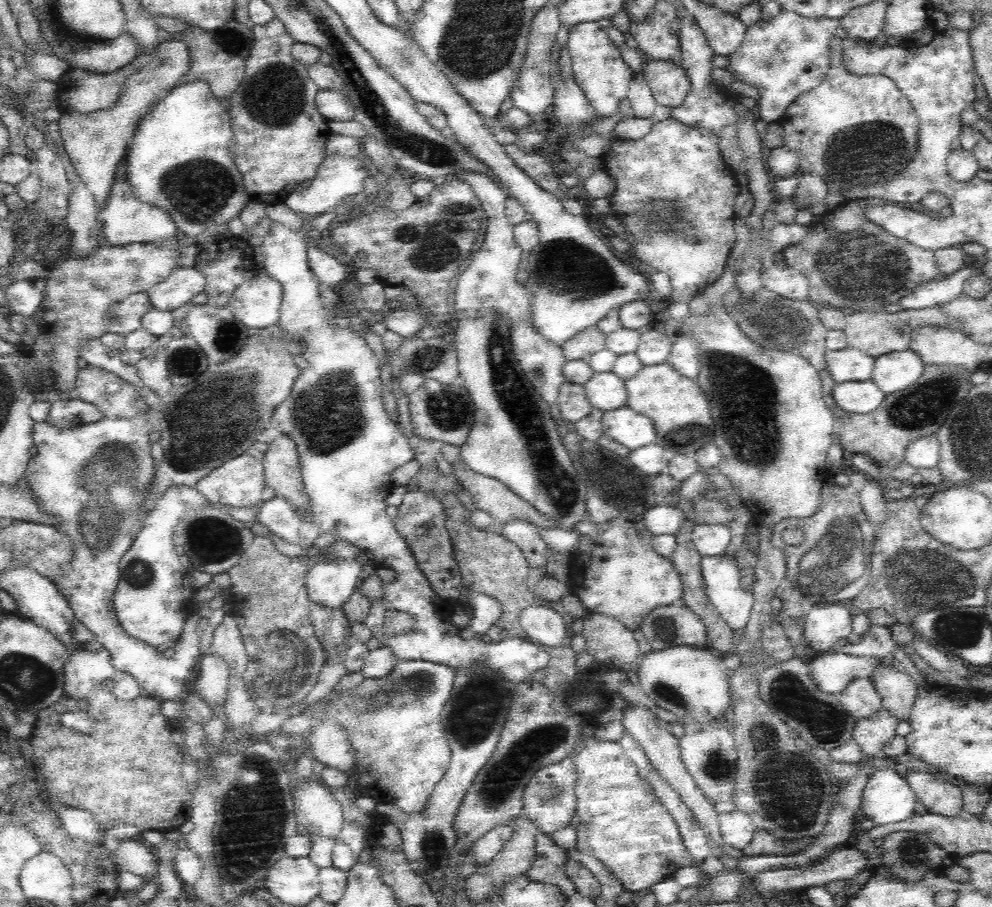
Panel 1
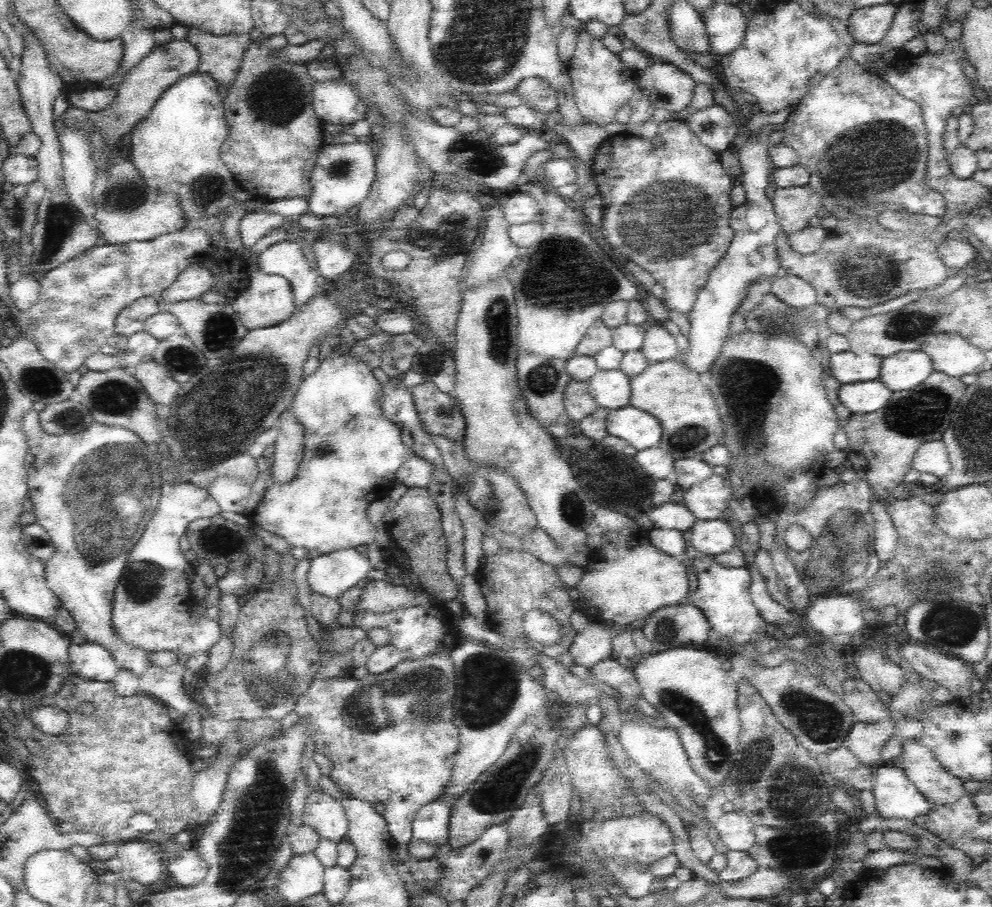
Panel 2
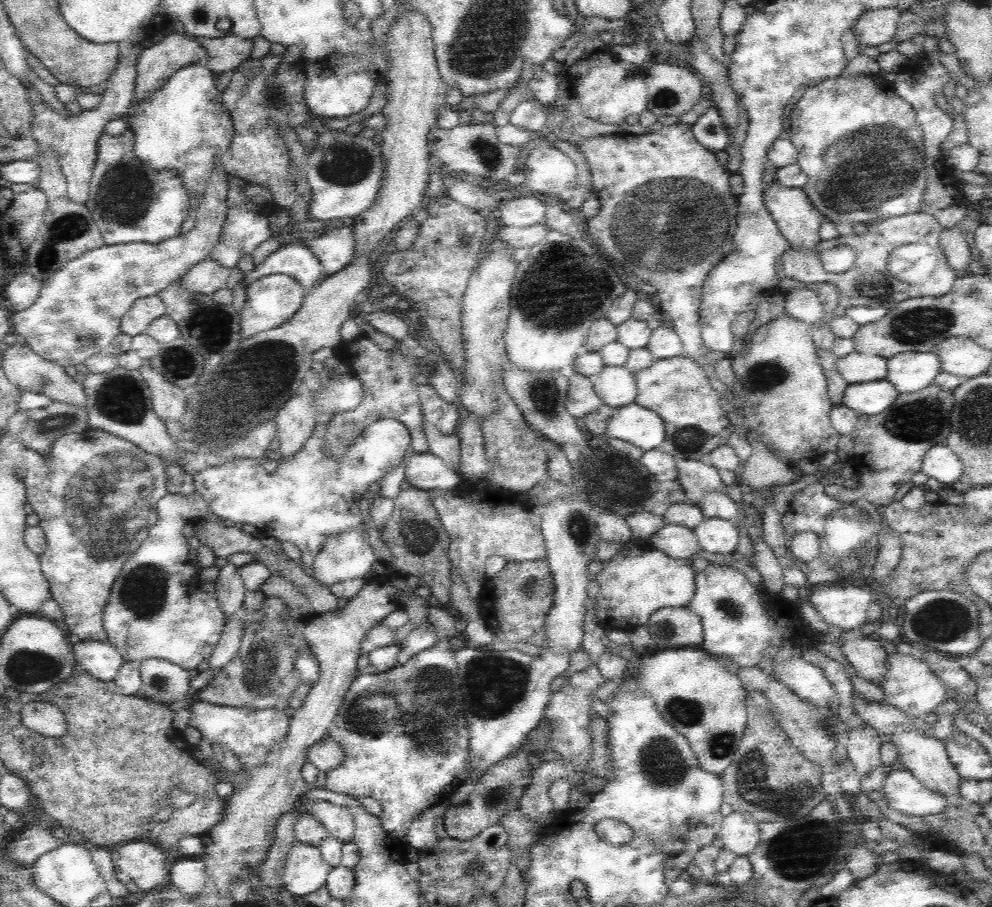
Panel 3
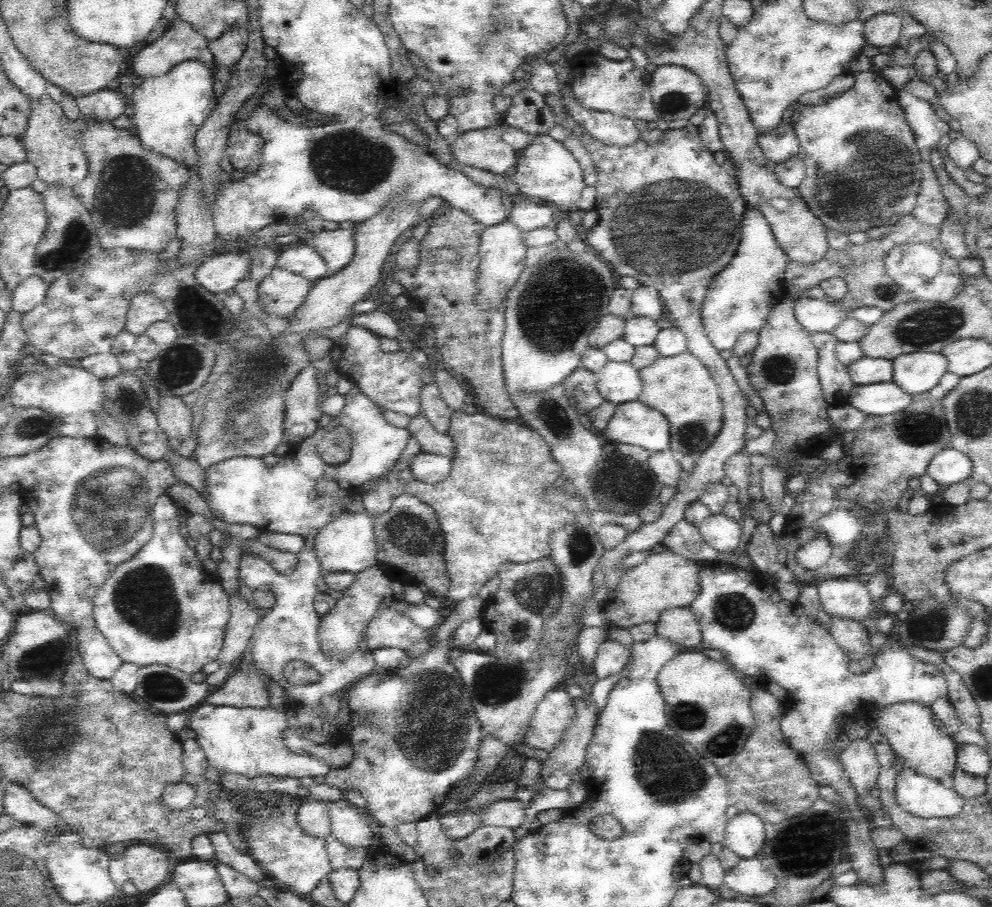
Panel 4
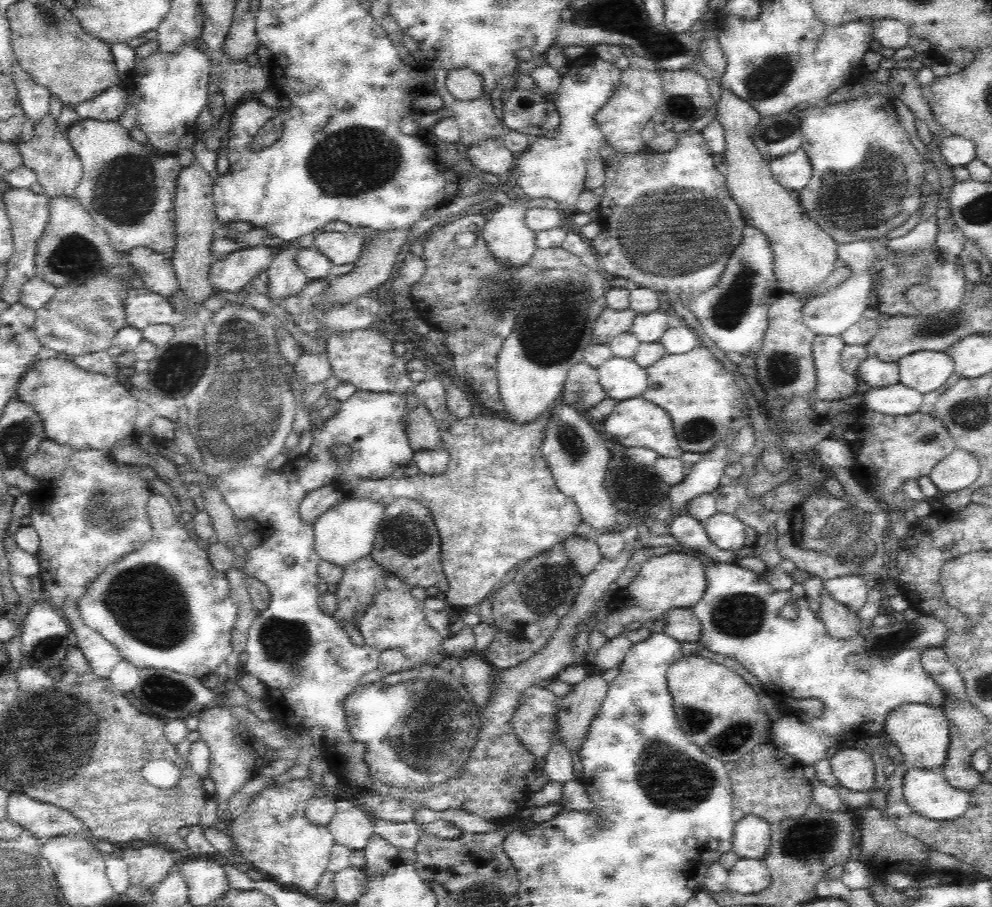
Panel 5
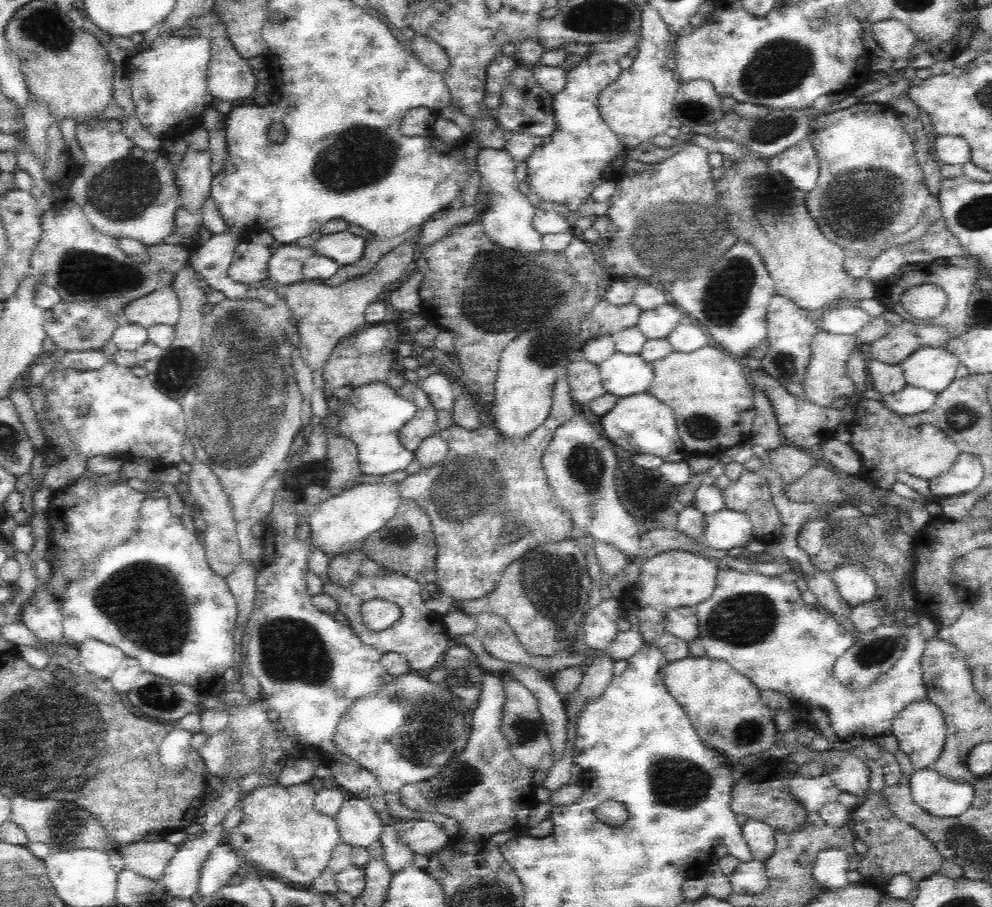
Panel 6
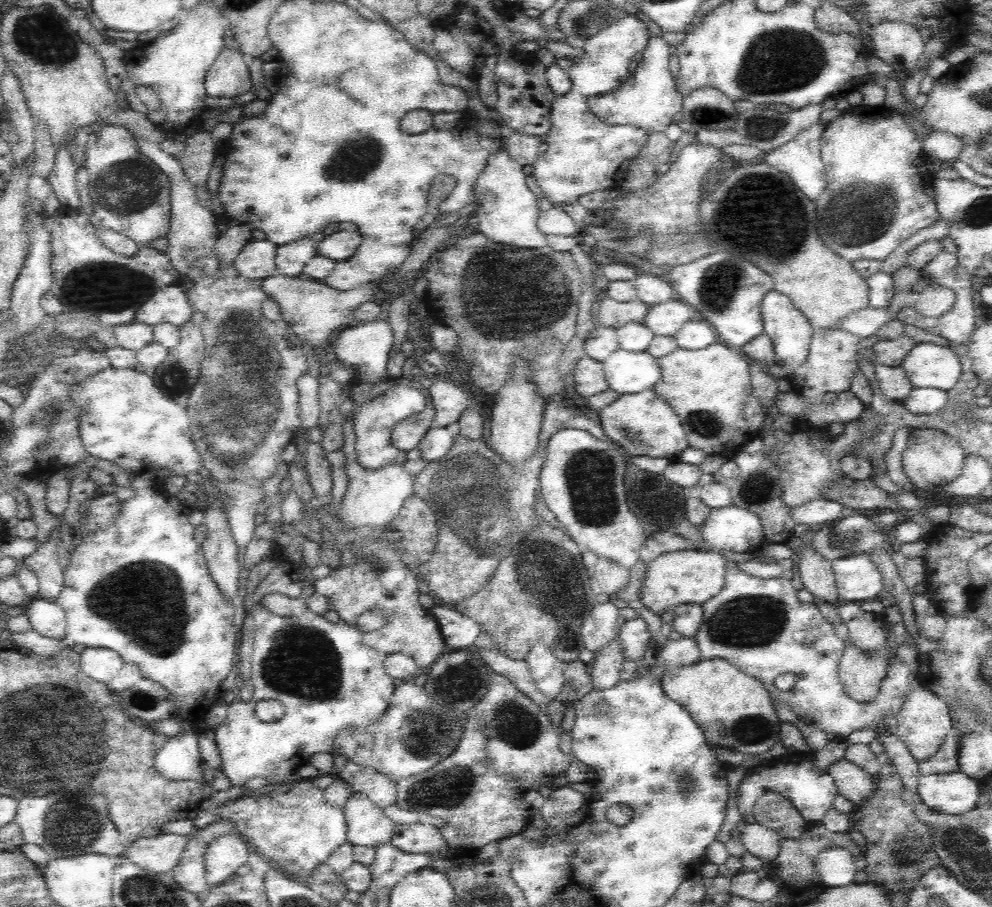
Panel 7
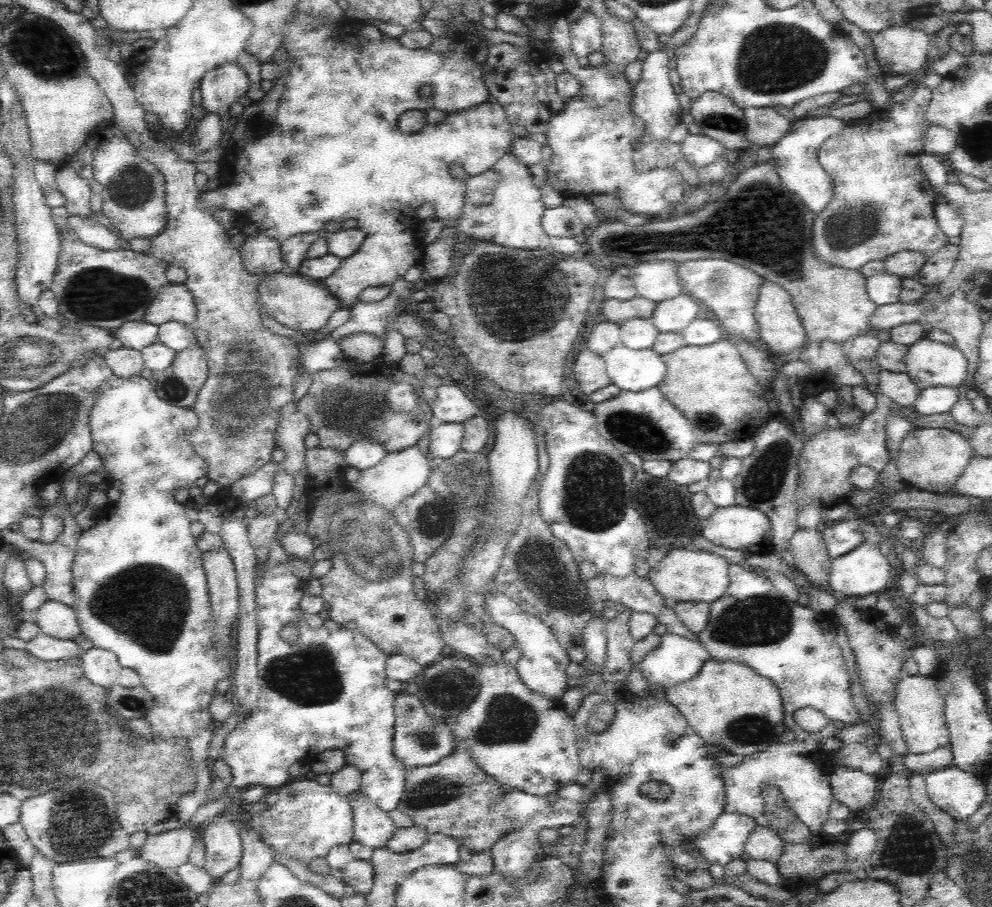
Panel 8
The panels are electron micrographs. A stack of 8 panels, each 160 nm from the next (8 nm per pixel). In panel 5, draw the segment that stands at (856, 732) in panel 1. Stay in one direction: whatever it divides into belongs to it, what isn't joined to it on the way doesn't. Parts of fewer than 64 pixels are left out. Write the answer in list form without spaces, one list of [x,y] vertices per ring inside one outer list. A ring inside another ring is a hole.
[[[862,744],[838,749],[829,764],[841,787],[856,792],[873,789],[876,768],[870,753],[863,750]]]

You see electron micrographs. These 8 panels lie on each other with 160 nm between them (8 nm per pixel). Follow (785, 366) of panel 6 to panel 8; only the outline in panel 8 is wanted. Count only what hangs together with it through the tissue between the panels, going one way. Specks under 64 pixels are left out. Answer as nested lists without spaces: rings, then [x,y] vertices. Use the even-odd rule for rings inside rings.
[[[764,280],[759,288],[759,299],[755,306],[755,317],[758,323],[759,338],[768,346],[770,354],[787,355],[802,348],[807,341],[801,318],[796,312],[792,297],[782,286]]]

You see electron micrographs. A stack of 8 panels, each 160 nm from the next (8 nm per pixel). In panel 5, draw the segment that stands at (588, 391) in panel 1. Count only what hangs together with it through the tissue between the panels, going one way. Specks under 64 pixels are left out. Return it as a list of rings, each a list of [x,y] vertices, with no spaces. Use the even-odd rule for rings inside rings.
[[[610,358],[598,368],[599,383],[608,398],[640,398],[648,388],[645,368],[630,358]]]

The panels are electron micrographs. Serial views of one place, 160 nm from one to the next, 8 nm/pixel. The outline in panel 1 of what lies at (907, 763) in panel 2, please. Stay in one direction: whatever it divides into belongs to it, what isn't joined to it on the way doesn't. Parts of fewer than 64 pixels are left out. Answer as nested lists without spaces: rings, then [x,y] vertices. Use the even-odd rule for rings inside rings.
[[[909,769],[905,778],[914,791],[920,810],[954,816],[963,809],[960,787],[945,782],[939,774]]]

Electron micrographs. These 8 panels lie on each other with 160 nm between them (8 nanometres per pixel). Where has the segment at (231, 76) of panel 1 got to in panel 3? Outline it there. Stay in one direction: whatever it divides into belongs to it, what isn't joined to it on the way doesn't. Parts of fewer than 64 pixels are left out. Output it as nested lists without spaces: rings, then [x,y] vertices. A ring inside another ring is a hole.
[[[226,35],[224,38],[196,37],[200,41],[206,53],[208,68],[216,76],[224,73],[232,73],[239,68],[244,60],[250,57],[252,52],[252,39],[242,38],[236,35]]]

